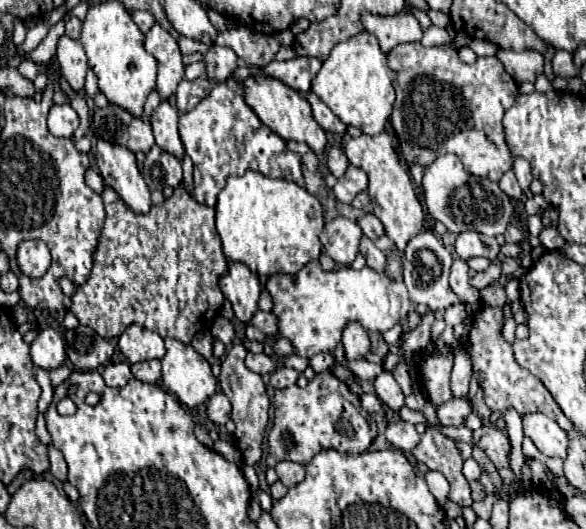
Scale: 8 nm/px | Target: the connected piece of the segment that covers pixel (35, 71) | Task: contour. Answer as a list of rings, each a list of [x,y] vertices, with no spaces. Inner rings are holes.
[[[22,60],[22,62],[20,62],[20,66],[18,66],[18,72],[20,72],[24,78],[28,78],[28,80],[34,80],[38,74],[46,72],[46,66],[38,66],[38,64],[34,64],[34,62]]]

